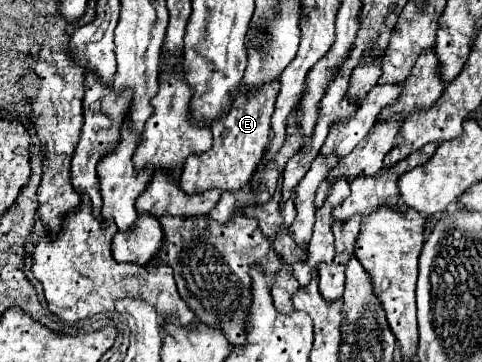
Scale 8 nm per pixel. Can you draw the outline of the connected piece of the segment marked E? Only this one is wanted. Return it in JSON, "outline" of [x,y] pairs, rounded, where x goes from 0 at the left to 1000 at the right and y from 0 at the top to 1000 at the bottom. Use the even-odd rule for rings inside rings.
{"outline":[[[579,221],[558,227],[554,238],[537,238],[537,260],[504,260],[504,243],[496,243],[496,260],[488,260],[488,293],[471,309],[471,326],[454,326],[442,359],[442,403],[421,425],[396,425],[388,436],[380,475],[376,475],[376,519],[388,536],[425,530],[434,519],[454,525],[496,525],[517,508],[521,486],[529,481],[558,392],[558,337],[571,293],[571,271],[579,254]],[[496,409],[496,414],[492,414]]]}

